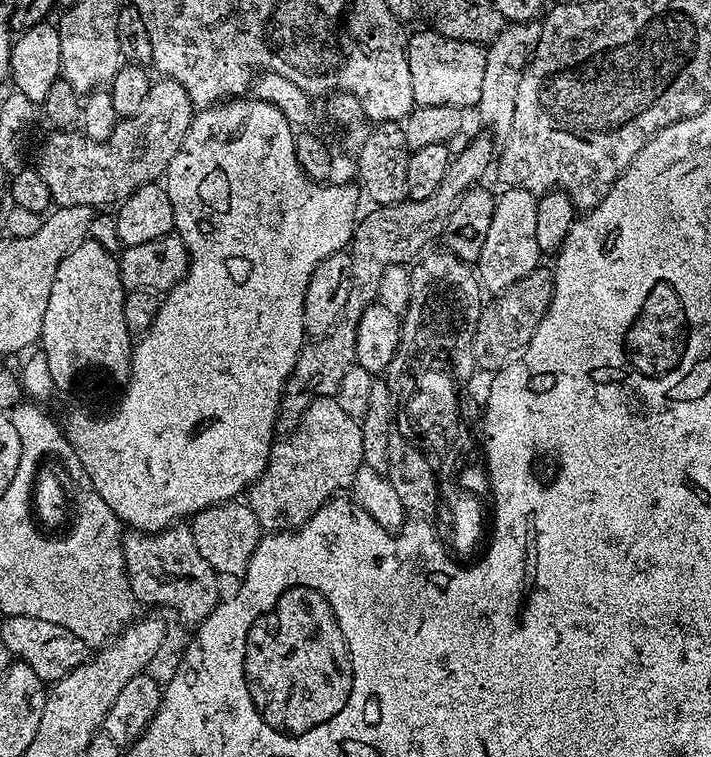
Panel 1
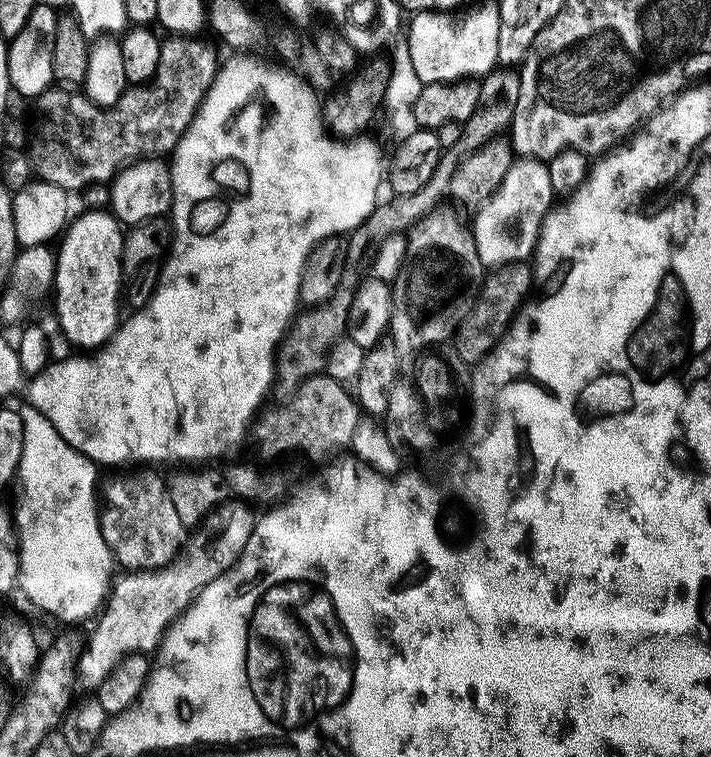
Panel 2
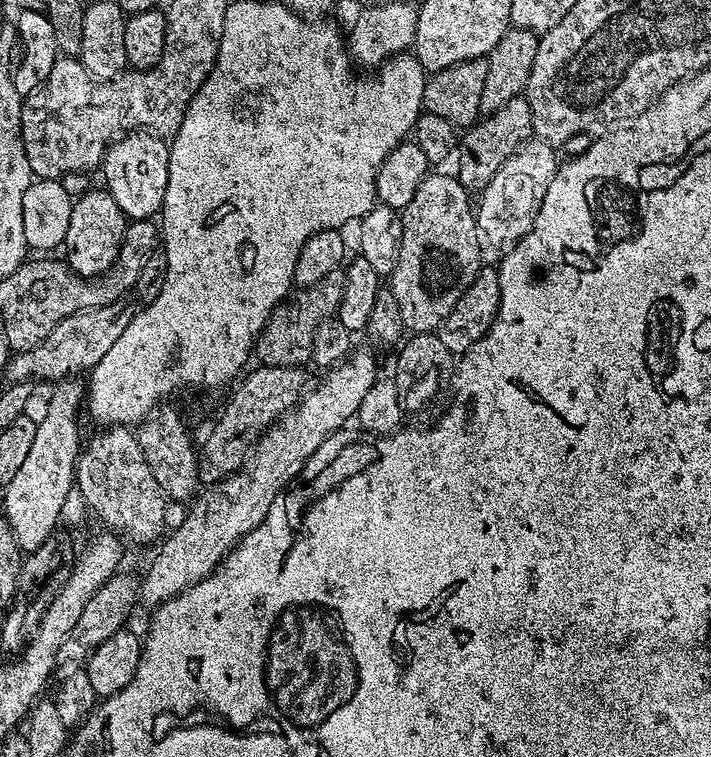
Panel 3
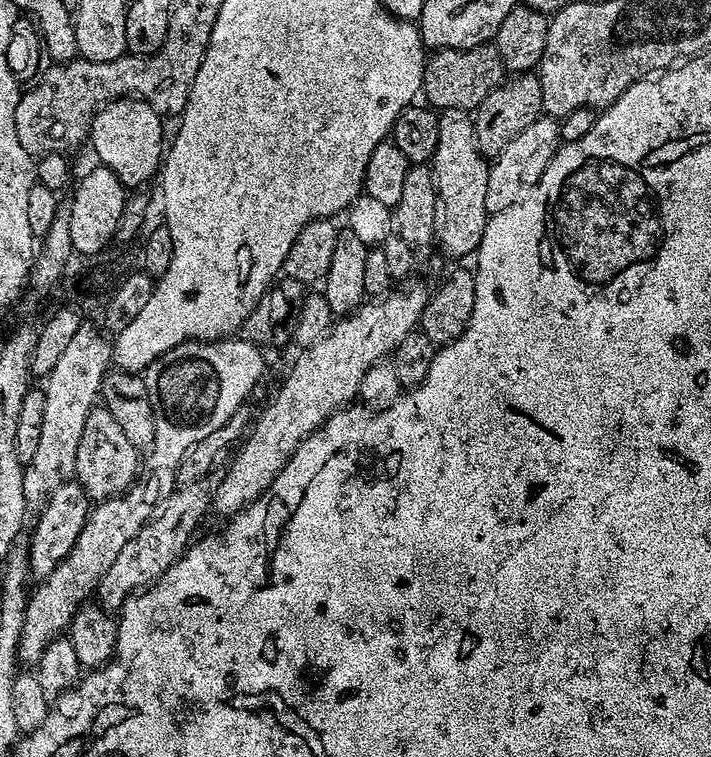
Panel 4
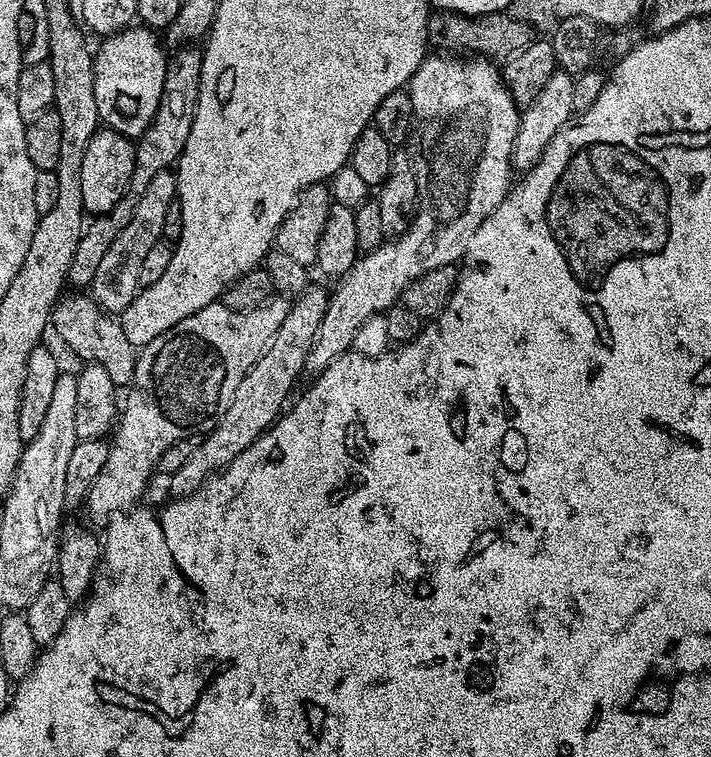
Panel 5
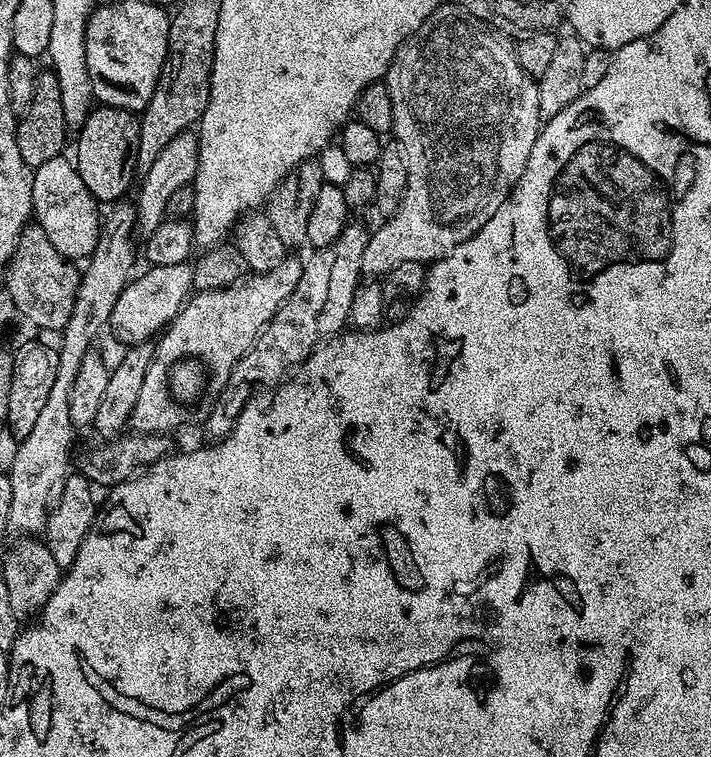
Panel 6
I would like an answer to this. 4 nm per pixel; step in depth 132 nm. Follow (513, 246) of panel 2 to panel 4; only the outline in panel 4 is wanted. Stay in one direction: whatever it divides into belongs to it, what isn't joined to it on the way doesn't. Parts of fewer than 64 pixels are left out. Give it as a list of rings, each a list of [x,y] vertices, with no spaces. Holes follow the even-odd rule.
[[[541,118],[536,120],[526,130],[503,145],[500,157],[491,161],[486,182],[486,206],[489,213],[495,214],[514,206],[531,192],[532,187],[539,182],[546,166],[552,161],[562,137],[561,125],[555,119]]]

